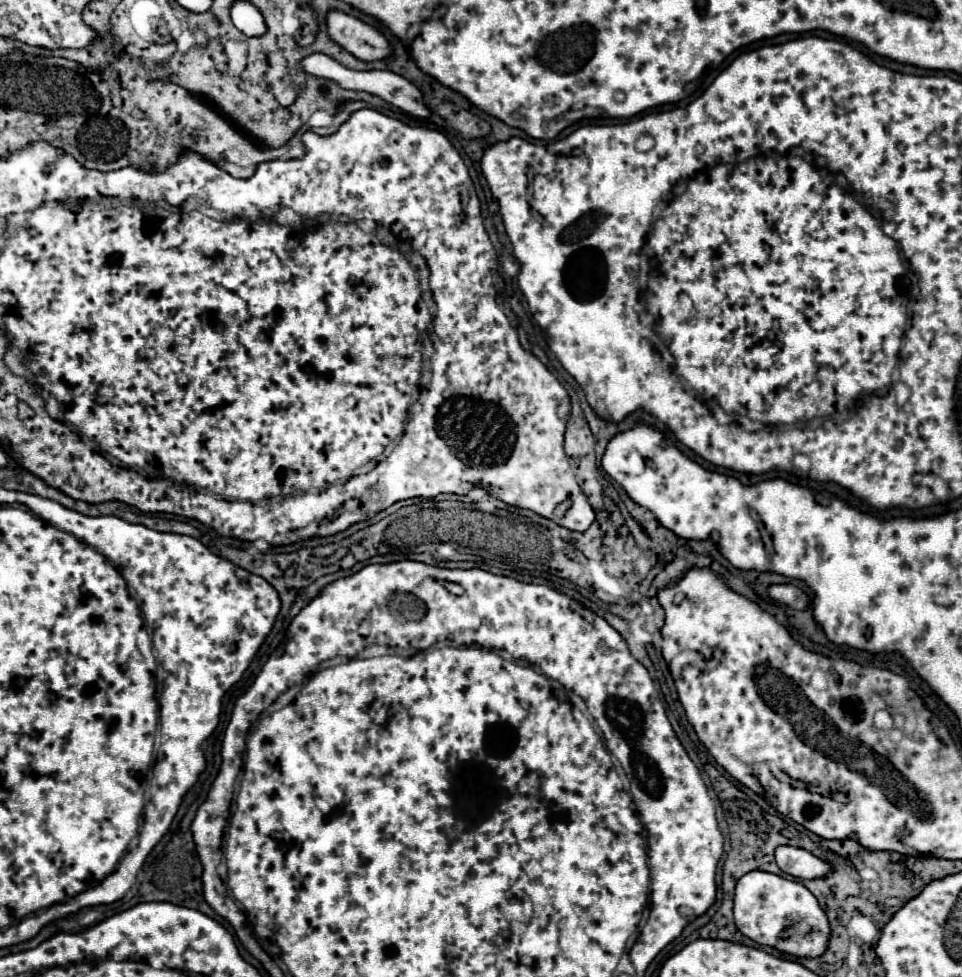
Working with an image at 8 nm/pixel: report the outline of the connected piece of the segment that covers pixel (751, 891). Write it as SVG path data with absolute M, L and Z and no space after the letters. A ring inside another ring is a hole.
M748 872L738 880L734 894L734 920L738 930L750 940L764 946L774 946L780 952L788 952L794 956L820 956L826 950L830 934L826 914L822 932L822 908L812 896L812 892L796 880L788 880L770 872ZM798 922L808 924L810 930L792 936L790 930Z

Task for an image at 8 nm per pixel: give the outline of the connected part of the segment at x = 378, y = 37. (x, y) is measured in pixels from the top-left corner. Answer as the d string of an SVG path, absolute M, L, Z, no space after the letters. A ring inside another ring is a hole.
M330 10L326 22L332 40L356 58L372 62L392 56L392 46L388 38L374 26L338 10Z

